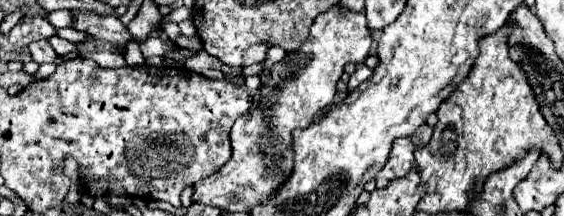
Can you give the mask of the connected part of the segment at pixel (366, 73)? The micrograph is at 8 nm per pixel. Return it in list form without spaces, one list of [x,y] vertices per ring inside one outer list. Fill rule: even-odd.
[[[358,63],[356,73],[354,73],[354,75],[350,75],[350,81],[348,81],[348,85],[346,85],[348,93],[350,93],[350,91],[354,91],[354,89],[356,89],[362,81],[366,81],[368,77],[372,77],[372,69],[370,69],[370,67],[366,67],[364,63]]]

